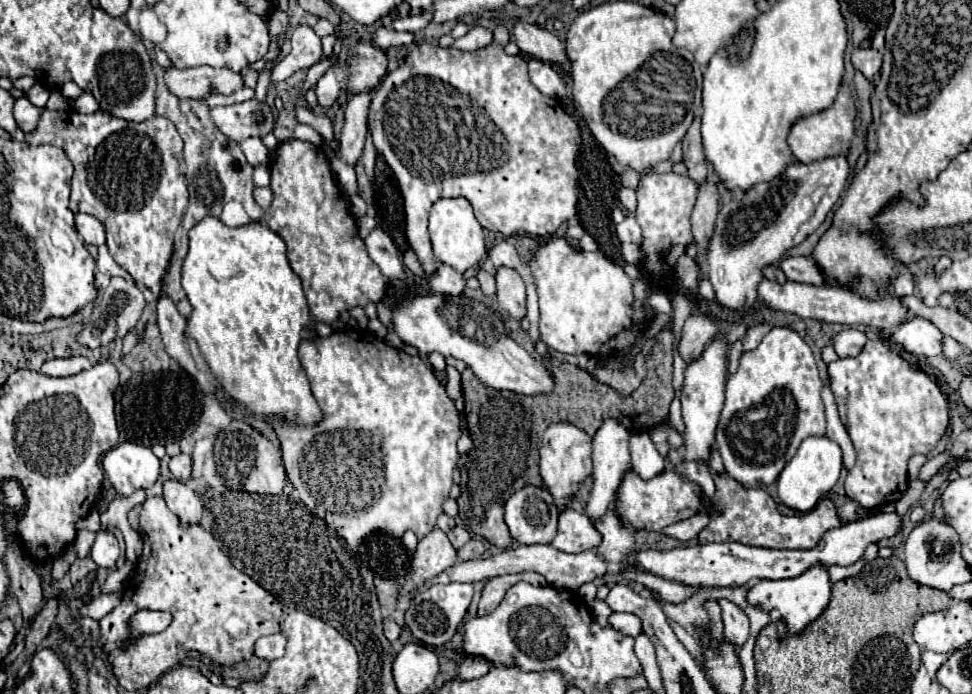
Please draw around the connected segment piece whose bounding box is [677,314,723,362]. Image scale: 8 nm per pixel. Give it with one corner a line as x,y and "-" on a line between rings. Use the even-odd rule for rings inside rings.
693,314
685,320
683,330
681,330
681,340
677,344
677,352
685,362
693,362
707,346
707,342
711,342
711,338
715,338
715,334
723,330
723,326
713,320
707,318
703,314

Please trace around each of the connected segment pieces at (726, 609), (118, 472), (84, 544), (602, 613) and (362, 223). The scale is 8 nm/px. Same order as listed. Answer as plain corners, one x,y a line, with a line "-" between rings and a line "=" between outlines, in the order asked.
719,602
725,622
725,642
731,642
735,648
741,648
749,638
749,618
731,602
=
123,442
103,454
101,466
117,496
131,496
139,488
151,488
159,480
159,458
143,444
=
89,530
77,532
77,538
75,538
75,550
77,550
79,558
85,558
85,556
89,554
91,542
95,542
95,532
89,532
=
595,598
595,600
591,600
587,606
589,606
591,614
595,616
595,620
597,620
601,626
609,626
609,624
607,624
607,618
611,616
611,612
613,612
613,610
611,610
603,600
=
363,216
357,220
359,236
364,240
367,235
377,226
374,218

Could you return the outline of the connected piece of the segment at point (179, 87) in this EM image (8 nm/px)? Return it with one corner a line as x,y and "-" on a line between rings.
169,68
165,70
165,82
179,98
207,98
211,94
233,94
245,86
243,74
229,68

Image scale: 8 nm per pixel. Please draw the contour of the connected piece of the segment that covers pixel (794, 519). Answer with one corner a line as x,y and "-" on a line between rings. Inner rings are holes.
715,474
715,496
713,496
713,512
711,522
707,528
703,528
697,536
699,544
709,542
743,542
749,546
765,546
765,548
789,548
789,550
805,550
811,546
817,546
819,538
831,530
839,528
841,520
837,516
837,510
829,498
819,500
819,504
807,512
797,516
783,516
777,510
777,504
765,490
747,490
737,480
733,480
727,474

